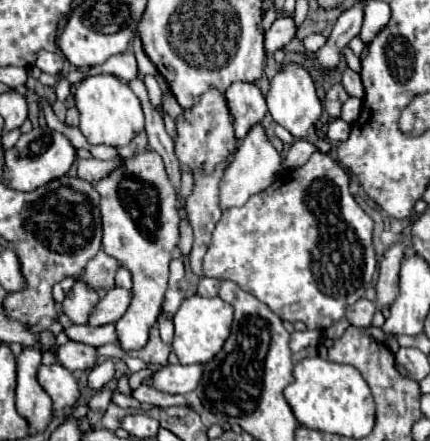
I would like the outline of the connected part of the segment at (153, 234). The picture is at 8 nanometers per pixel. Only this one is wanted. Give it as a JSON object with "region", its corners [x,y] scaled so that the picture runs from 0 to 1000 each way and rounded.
{"region":[[[353,336],[326,340],[307,358],[288,358],[279,381],[260,385],[223,417],[233,435],[237,481],[237,567],[270,585],[274,599],[307,621],[307,685],[293,712],[270,730],[274,776],[288,794],[326,794],[344,776],[344,748],[372,712],[372,694],[391,649],[391,599],[400,567],[419,544],[414,444],[400,422],[381,367]]]}

